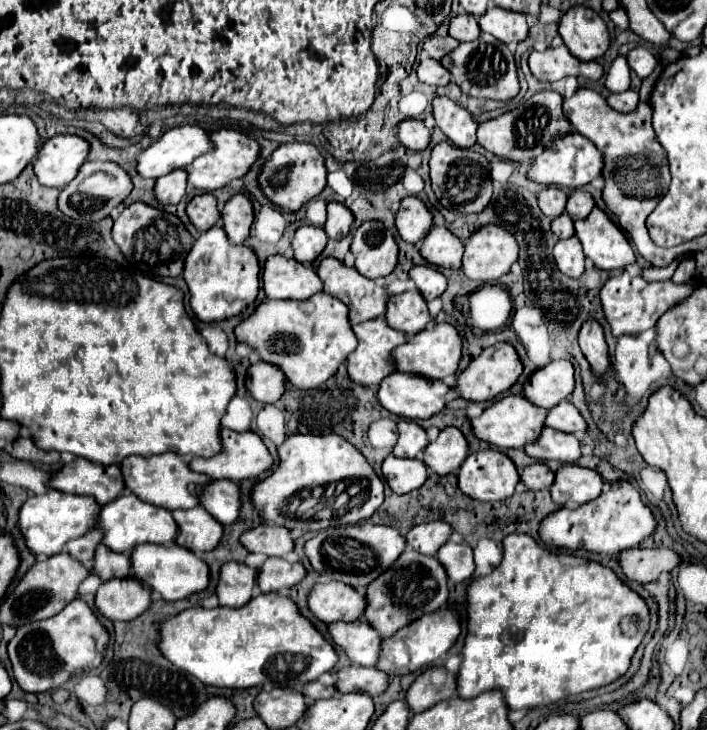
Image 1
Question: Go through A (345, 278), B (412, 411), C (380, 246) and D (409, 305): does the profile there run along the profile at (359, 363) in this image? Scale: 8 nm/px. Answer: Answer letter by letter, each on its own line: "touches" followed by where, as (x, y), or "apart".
A: touches (367, 320)
B: touches (383, 378)
C: apart
D: touches (394, 328)

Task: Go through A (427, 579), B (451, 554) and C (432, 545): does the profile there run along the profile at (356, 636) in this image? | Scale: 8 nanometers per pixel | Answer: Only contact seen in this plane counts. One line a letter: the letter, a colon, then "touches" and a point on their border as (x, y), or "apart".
A: touches (373, 627)
B: apart
C: apart

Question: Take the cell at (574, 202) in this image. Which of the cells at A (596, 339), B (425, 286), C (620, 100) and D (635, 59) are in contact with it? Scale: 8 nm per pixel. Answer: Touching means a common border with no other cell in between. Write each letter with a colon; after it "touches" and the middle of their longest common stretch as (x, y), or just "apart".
A: apart
B: apart
C: apart
D: apart

